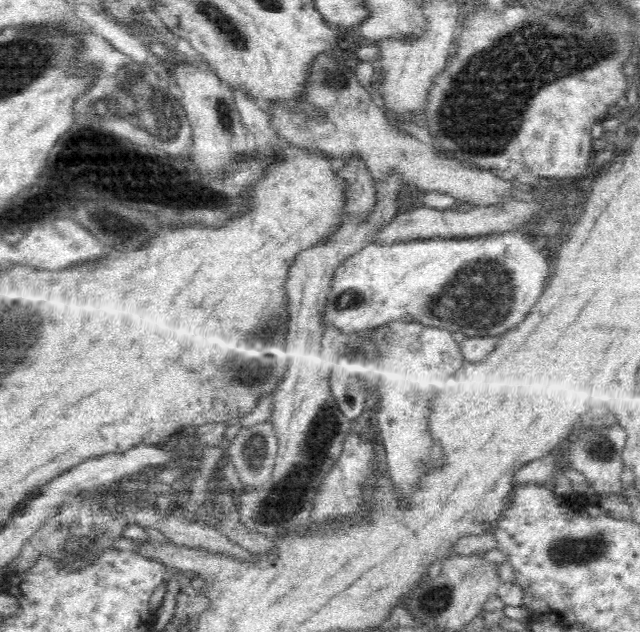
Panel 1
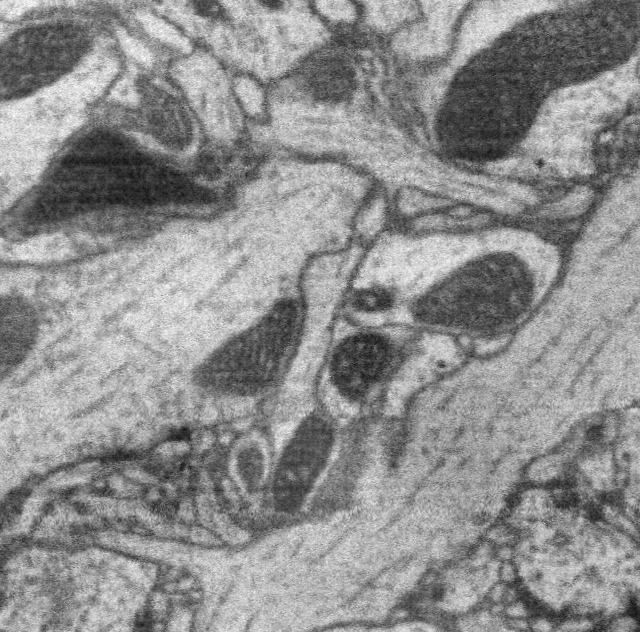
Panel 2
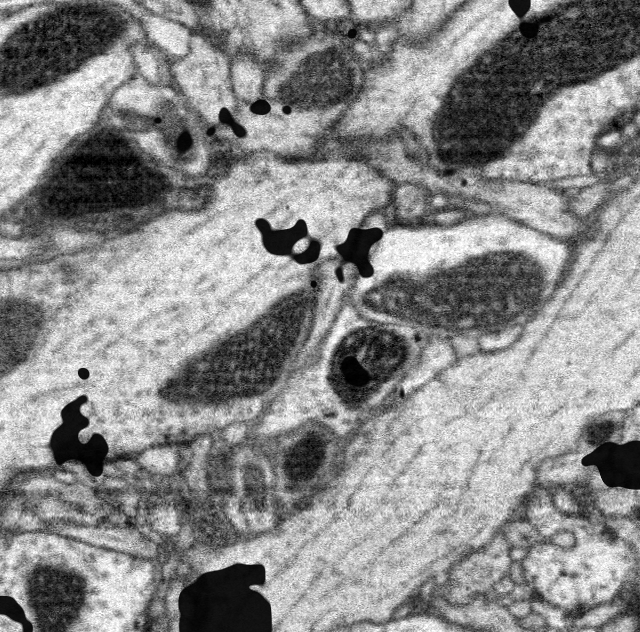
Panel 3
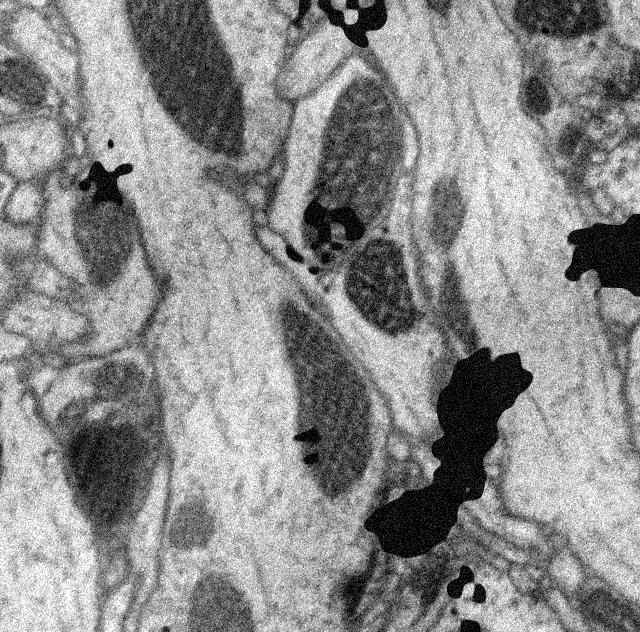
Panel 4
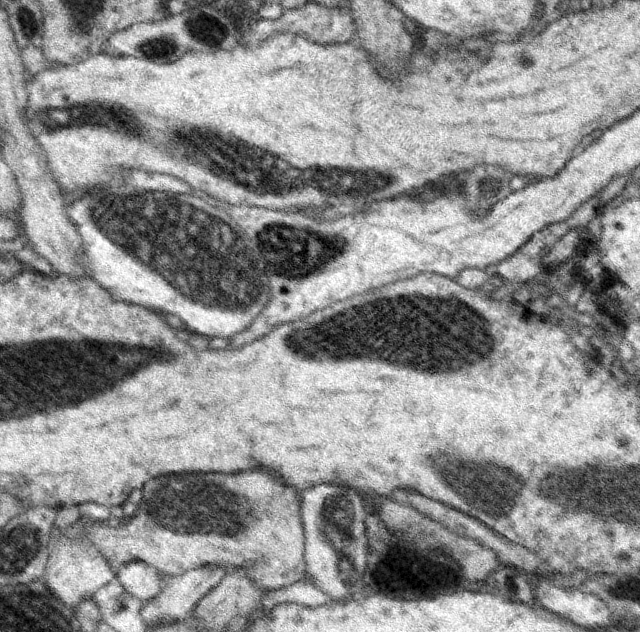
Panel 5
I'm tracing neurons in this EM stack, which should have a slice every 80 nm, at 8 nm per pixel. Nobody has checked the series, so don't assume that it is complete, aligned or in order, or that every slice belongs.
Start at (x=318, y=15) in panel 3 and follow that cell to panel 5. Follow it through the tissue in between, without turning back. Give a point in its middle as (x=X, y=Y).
(x=142, y=579)

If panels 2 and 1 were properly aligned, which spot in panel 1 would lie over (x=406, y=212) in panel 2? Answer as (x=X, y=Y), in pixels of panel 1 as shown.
(x=400, y=211)

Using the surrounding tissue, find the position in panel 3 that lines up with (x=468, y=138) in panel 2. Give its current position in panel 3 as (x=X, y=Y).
(x=468, y=138)

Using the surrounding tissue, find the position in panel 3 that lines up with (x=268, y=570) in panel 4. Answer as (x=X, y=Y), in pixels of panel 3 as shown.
(x=65, y=365)

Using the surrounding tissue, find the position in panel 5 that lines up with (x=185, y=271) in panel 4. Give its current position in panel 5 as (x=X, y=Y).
(x=242, y=435)

